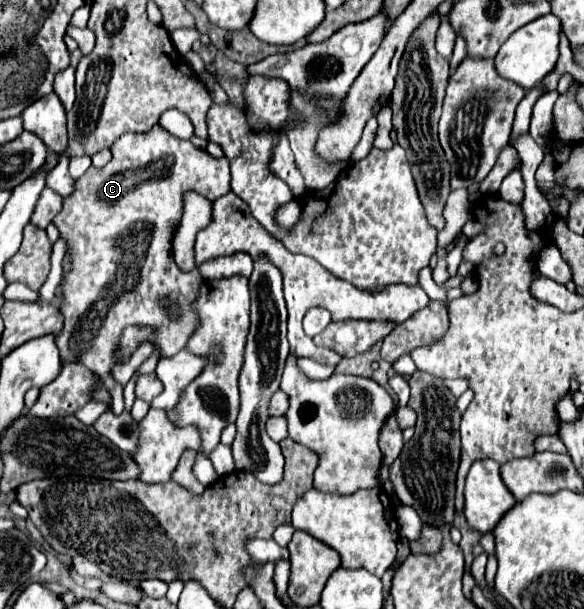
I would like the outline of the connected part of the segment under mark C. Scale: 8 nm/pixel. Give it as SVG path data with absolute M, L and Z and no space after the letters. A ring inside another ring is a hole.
M159 124L145 134L121 136L111 146L111 154L113 158L107 166L91 166L75 180L75 190L63 198L63 208L53 218L59 236L67 244L67 256L71 258L71 270L63 274L61 282L63 294L55 300L55 306L63 314L63 330L55 334L55 342L63 362L79 362L103 378L103 384L111 394L111 410L113 414L121 414L123 388L109 374L115 364L111 352L117 348L121 330L129 324L151 326L155 330L151 340L161 348L161 356L173 356L185 346L189 332L193 332L193 324L197 324L197 316L189 312L189 300L197 296L203 278L197 268L181 272L169 254L169 236L173 236L173 228L181 222L183 214L183 192L195 190L201 196L215 200L231 192L231 174L225 158L213 158L209 152L195 148L189 140L165 132ZM171 310L179 310L179 316L169 320Z

